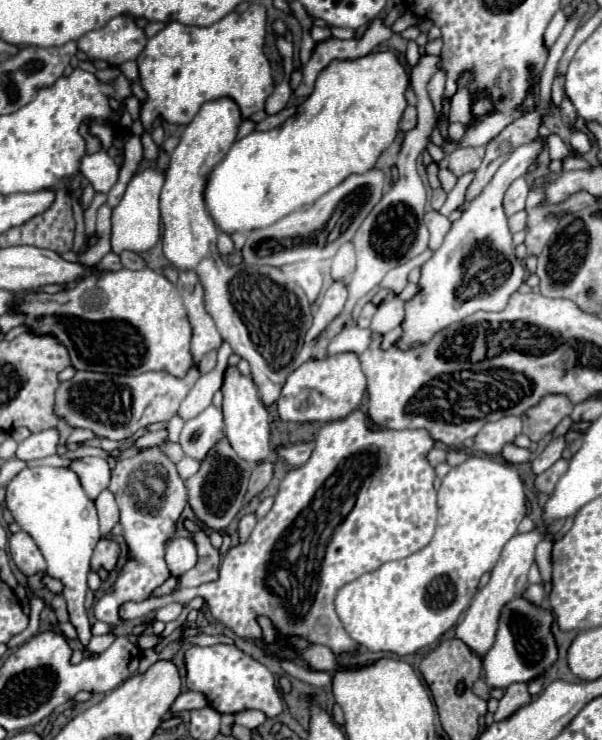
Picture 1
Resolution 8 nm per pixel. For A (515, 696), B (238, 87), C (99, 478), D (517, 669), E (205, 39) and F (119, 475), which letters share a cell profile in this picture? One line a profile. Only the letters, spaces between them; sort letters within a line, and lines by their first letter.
A
B E
C
D
F

